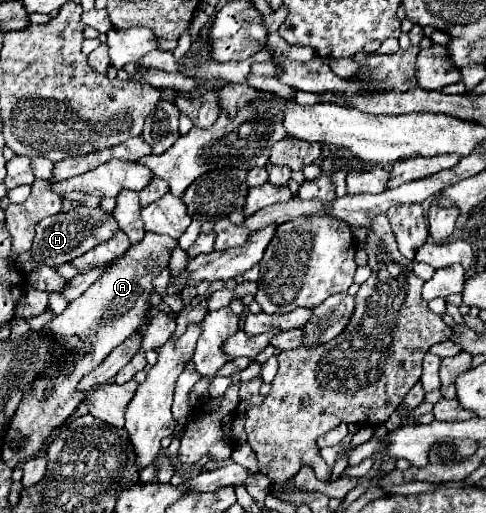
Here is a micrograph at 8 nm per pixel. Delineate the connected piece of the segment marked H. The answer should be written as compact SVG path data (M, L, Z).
M77 206L71 208L69 212L59 212L55 216L47 216L45 220L41 220L35 228L35 240L33 240L33 260L35 266L37 264L47 264L47 266L57 266L57 264L65 264L81 254L85 254L87 250L95 248L97 244L113 238L119 232L119 224L113 218L113 214L105 212L101 206L97 208L89 208L89 206Z

